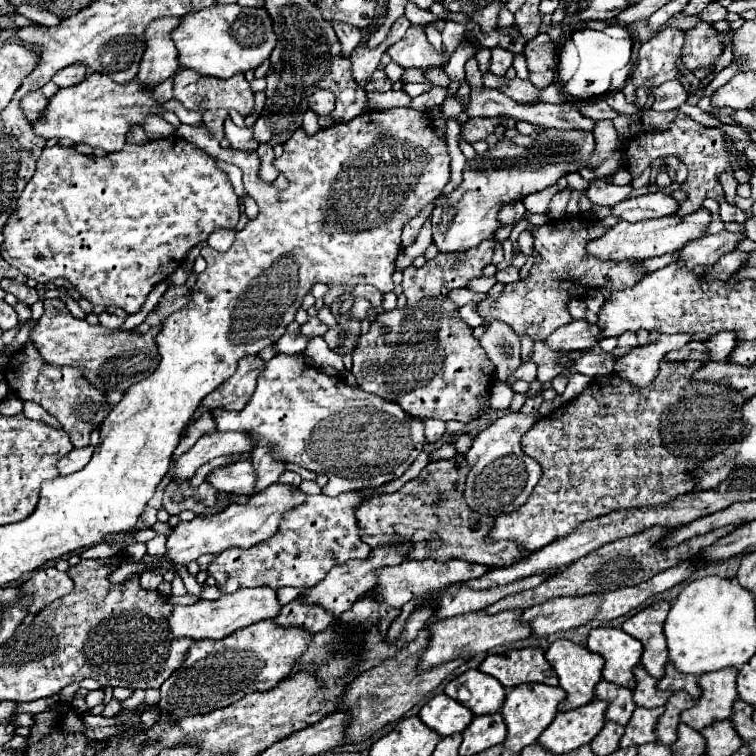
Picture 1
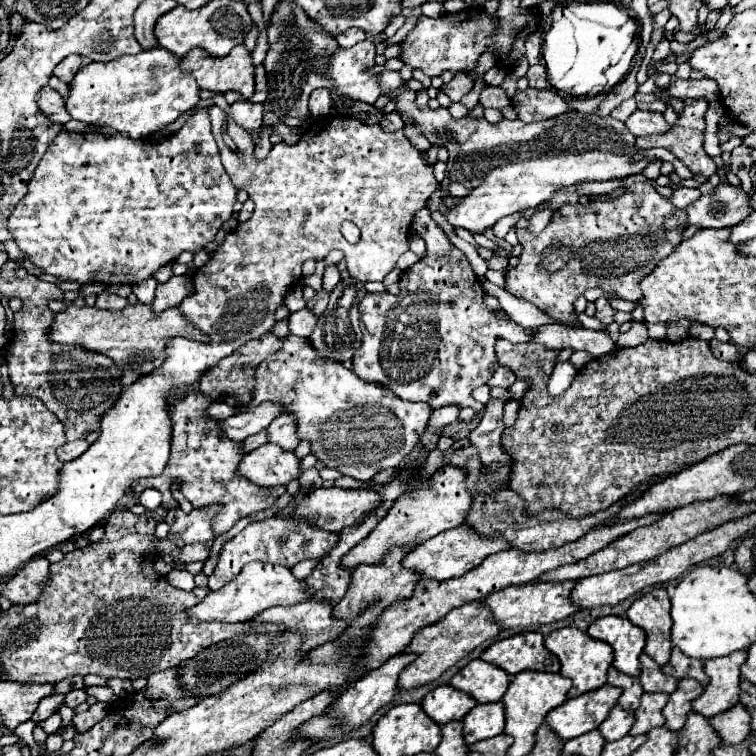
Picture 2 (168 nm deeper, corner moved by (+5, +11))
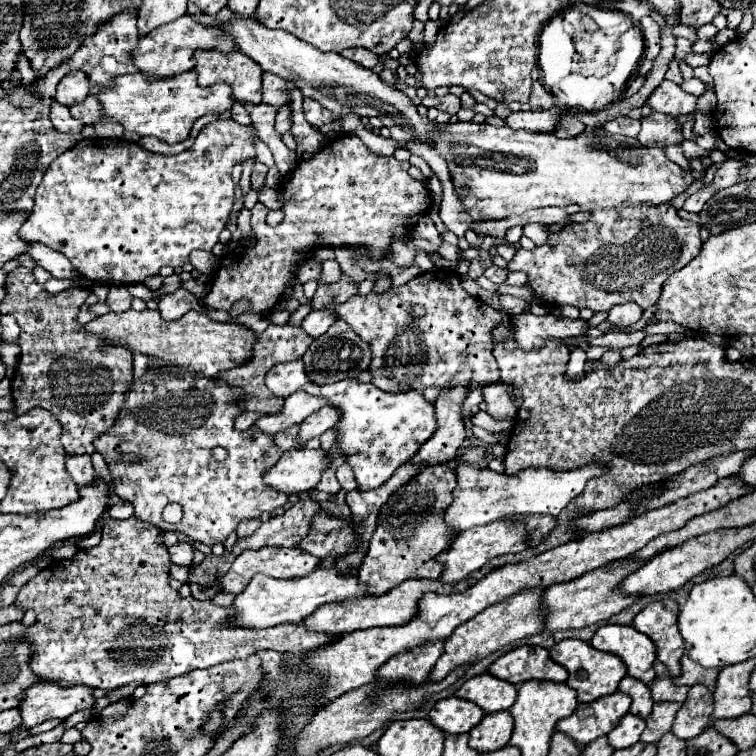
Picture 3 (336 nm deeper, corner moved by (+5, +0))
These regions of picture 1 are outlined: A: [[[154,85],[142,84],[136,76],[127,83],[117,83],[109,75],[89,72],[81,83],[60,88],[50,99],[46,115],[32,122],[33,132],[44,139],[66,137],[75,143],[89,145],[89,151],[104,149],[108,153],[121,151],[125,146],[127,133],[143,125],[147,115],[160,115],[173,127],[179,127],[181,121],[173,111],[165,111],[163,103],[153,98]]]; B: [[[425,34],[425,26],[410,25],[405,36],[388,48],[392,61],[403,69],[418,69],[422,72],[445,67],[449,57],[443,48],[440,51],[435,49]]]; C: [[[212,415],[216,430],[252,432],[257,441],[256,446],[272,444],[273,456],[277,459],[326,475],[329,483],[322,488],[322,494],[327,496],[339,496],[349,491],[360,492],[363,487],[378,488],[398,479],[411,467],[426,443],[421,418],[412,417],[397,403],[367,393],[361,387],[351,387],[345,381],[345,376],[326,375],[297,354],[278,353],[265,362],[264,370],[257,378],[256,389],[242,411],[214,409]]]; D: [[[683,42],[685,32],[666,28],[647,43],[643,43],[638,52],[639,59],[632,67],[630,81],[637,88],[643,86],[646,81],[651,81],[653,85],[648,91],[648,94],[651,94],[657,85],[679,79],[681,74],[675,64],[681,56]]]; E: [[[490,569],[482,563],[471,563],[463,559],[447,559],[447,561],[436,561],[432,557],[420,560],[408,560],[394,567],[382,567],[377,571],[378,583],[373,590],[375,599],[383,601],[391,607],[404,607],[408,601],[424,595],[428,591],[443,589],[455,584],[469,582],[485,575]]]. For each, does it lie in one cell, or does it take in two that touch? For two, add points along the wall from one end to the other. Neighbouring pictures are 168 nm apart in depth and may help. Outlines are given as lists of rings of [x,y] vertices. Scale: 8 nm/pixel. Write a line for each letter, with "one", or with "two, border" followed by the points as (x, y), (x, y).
A: one
B: one
C: one
D: one
E: one

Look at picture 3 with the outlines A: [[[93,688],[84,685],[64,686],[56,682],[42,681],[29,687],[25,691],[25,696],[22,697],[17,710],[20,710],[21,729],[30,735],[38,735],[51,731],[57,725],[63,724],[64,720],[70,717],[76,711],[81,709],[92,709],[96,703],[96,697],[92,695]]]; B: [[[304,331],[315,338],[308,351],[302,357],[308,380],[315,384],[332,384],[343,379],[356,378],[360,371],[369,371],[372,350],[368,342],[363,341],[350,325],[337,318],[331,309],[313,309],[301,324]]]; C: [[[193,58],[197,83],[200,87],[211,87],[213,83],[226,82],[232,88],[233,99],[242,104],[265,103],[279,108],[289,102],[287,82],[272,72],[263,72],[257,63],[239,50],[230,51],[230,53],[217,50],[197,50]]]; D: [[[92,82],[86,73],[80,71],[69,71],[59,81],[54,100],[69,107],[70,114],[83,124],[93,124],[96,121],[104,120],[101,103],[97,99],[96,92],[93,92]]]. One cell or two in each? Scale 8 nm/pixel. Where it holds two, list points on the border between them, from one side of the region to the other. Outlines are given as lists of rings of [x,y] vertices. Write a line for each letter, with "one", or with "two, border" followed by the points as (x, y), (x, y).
A: two, border (63, 720), (61, 718), (48, 718), (26, 731)
B: two, border (337, 318), (325, 332), (315, 338)
C: two, border (263, 72), (262, 87), (262, 102)
D: two, border (93, 92), (81, 101), (69, 108)

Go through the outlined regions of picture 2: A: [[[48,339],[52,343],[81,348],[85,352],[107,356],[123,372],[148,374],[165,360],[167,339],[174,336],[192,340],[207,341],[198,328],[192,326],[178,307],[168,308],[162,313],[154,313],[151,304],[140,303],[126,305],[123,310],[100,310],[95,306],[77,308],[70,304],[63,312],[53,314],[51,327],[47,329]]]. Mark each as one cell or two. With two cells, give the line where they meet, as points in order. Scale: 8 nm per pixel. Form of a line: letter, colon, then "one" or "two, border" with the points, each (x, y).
A: one

